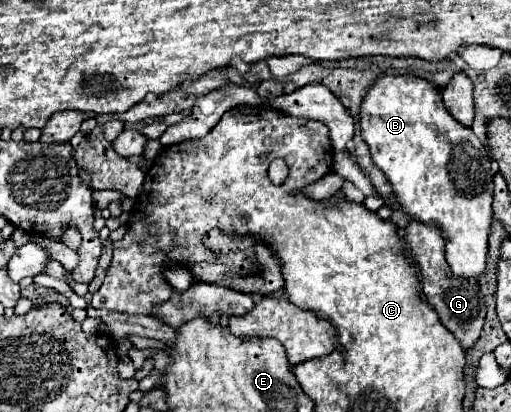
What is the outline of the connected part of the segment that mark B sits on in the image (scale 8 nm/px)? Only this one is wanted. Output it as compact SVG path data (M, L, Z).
M385 75L377 79L361 103L361 137L369 145L373 163L389 179L401 209L413 219L441 229L453 277L477 279L485 271L487 239L493 221L493 171L489 155L475 133L451 117L441 93L429 81L413 75Z

